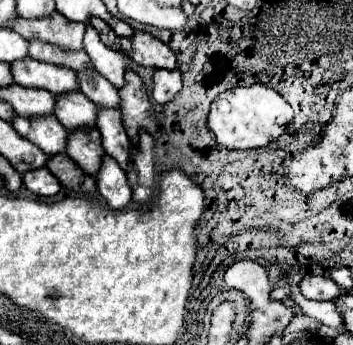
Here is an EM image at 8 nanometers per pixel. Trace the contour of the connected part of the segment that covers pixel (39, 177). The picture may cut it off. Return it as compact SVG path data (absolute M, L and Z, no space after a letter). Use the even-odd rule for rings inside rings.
M46 167L40 171L28 171L24 175L24 185L28 187L28 191L32 191L34 195L40 195L40 197L52 197L60 191L58 179Z

